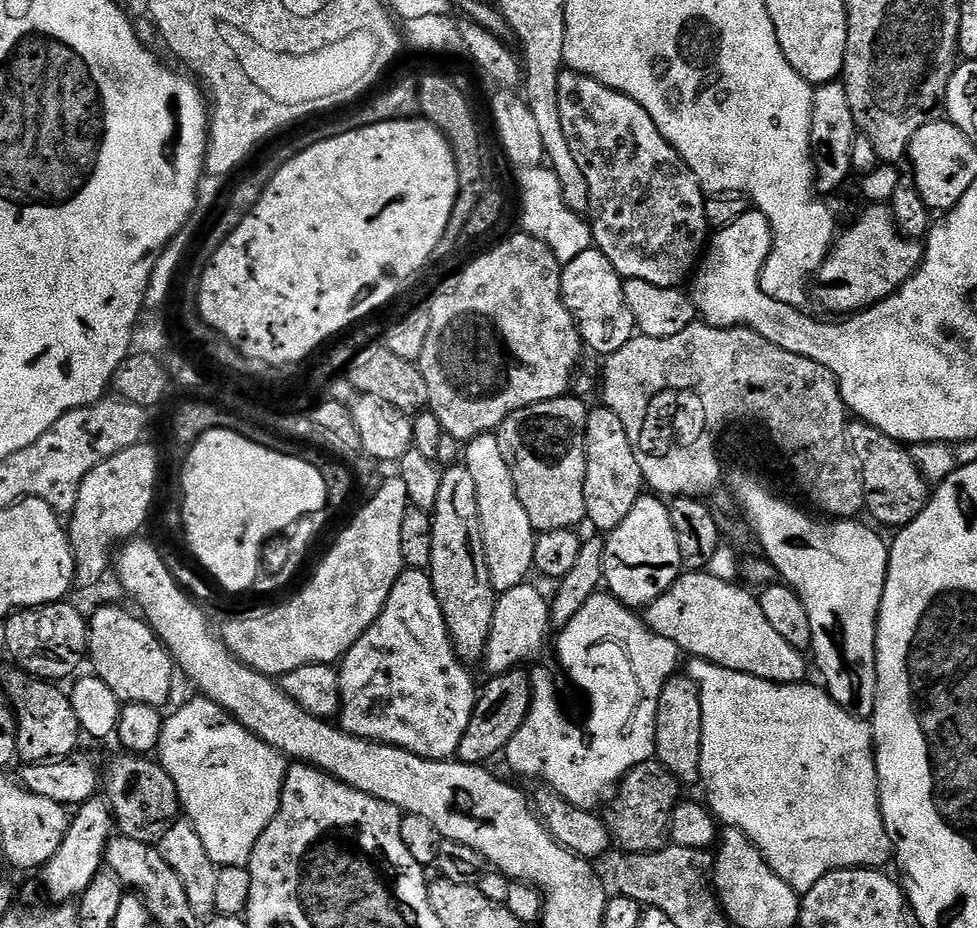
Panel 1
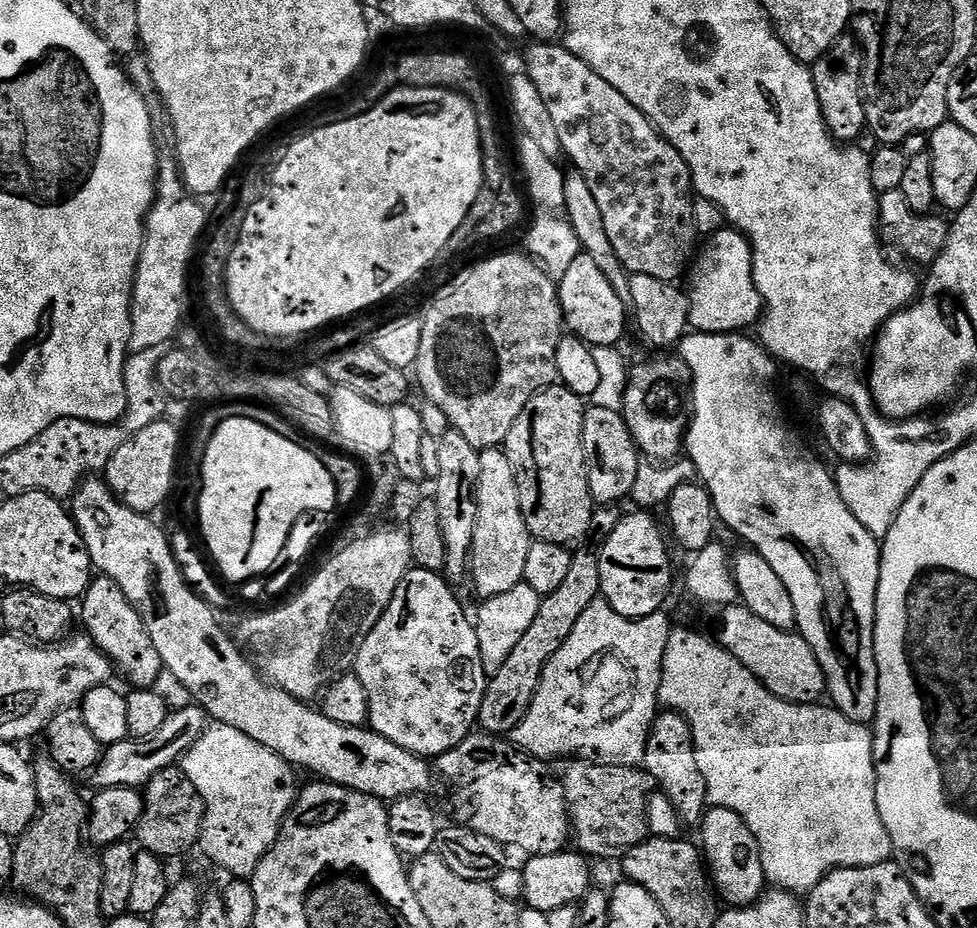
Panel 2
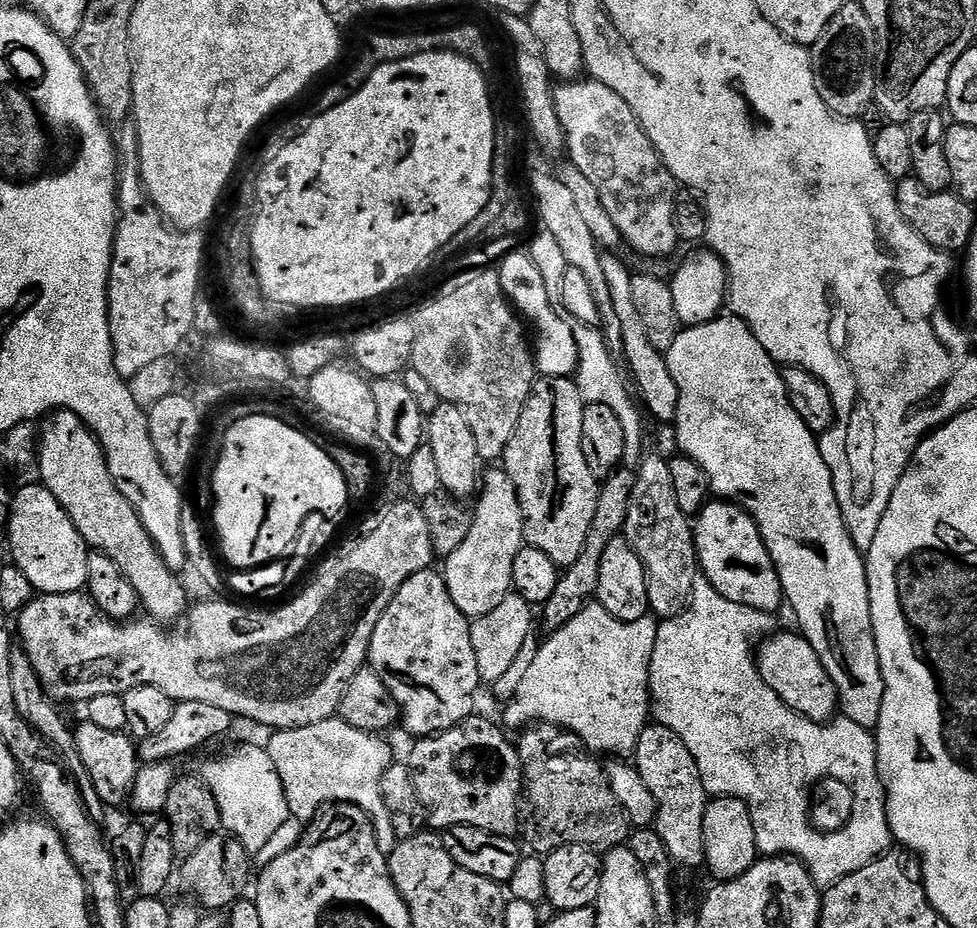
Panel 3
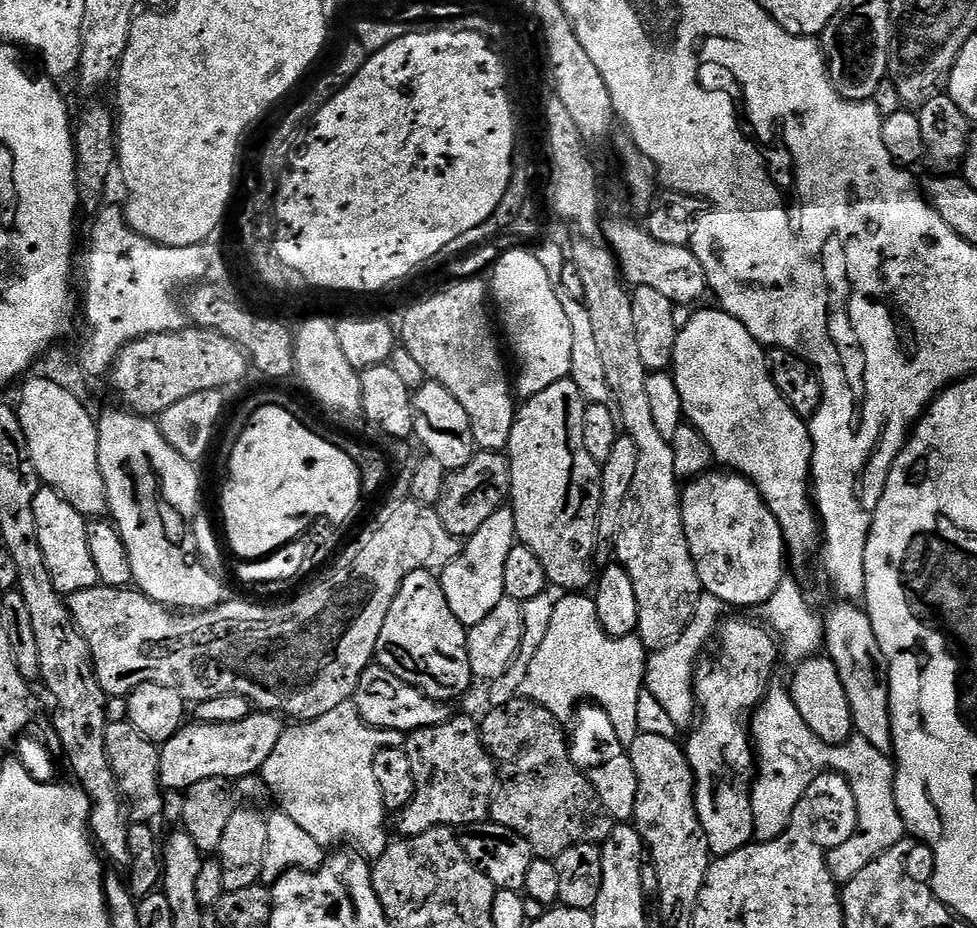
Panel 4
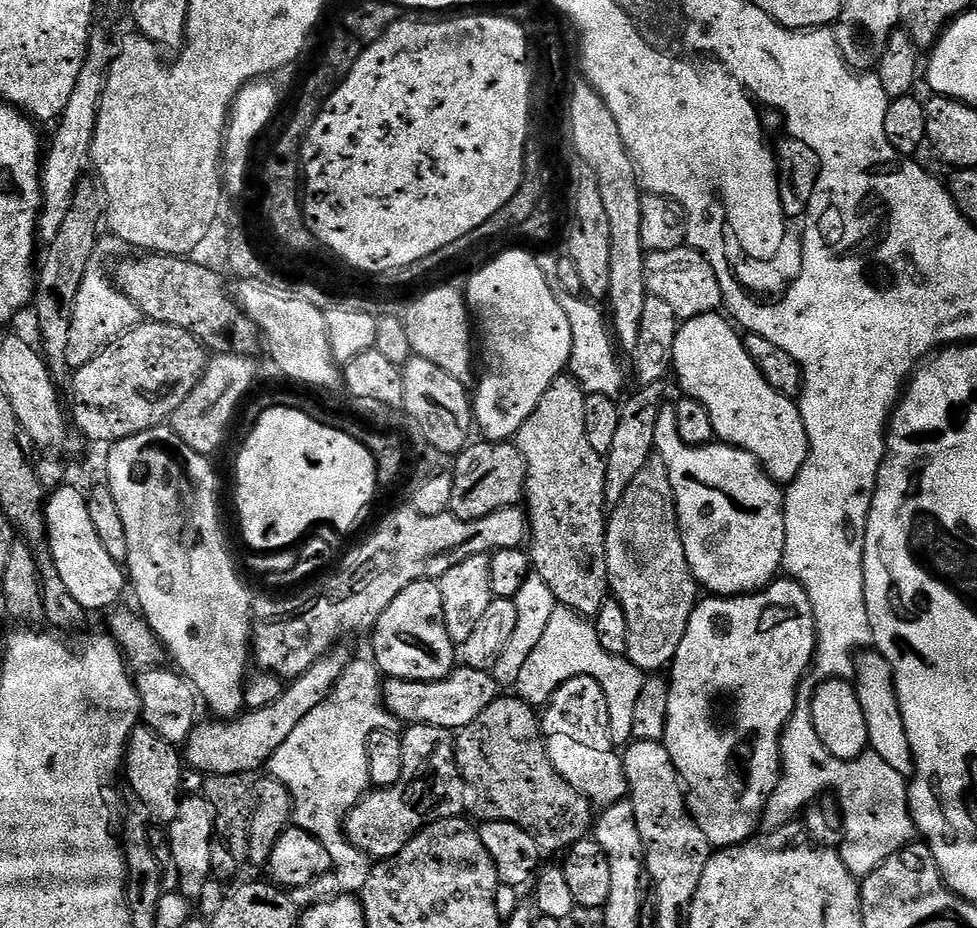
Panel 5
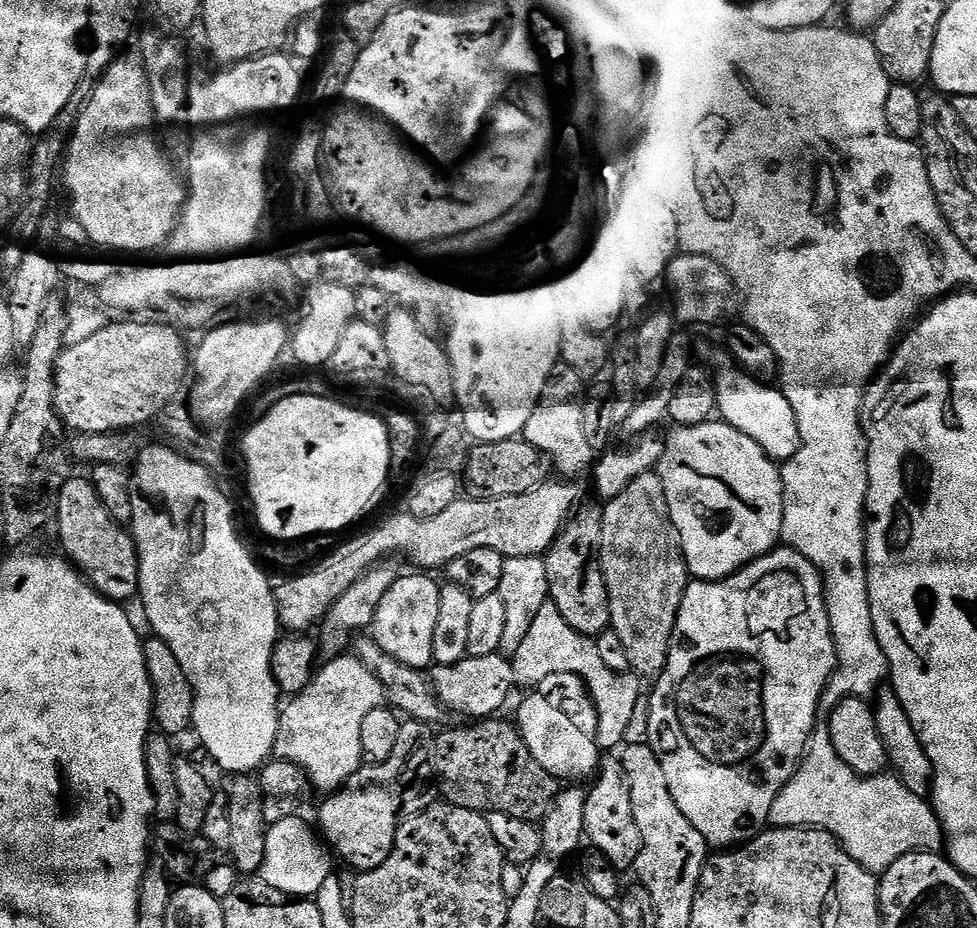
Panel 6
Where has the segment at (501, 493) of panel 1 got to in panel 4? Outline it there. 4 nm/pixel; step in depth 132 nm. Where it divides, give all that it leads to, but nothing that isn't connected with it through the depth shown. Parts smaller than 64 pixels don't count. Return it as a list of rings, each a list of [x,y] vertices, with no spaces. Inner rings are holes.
[[[505,506],[494,510],[482,526],[472,536],[467,537],[461,554],[454,558],[439,573],[442,591],[446,594],[446,602],[450,602],[450,610],[454,610],[454,618],[462,622],[465,628],[473,628],[498,602],[505,600],[504,575],[506,558],[510,550],[518,543],[516,527],[514,526],[514,514],[511,507]]]

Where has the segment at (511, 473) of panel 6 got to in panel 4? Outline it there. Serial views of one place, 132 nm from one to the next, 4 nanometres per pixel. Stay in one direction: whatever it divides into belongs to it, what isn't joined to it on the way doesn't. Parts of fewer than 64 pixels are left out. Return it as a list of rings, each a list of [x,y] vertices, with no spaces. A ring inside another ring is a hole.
[[[477,451],[466,462],[466,466],[449,471],[446,486],[442,486],[442,498],[434,506],[442,526],[450,535],[457,538],[472,536],[494,514],[494,510],[505,507],[512,490],[510,482],[510,464],[504,452]]]

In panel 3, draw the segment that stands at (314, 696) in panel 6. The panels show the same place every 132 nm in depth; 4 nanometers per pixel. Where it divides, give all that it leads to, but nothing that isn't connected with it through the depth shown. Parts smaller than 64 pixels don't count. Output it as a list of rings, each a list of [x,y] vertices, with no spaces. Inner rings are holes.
[[[333,718],[305,728],[281,728],[273,731],[269,736],[272,737],[266,741],[266,747],[270,754],[270,762],[274,762],[274,768],[278,770],[278,776],[282,778],[288,811],[295,819],[311,822],[329,804],[353,804],[372,819],[378,838],[378,848],[386,854],[396,849],[398,841],[394,834],[394,826],[390,823],[390,810],[386,810],[386,802],[382,802],[382,786],[380,785],[382,774],[394,763],[392,748],[384,741],[383,735],[363,732],[350,726],[342,718]]]

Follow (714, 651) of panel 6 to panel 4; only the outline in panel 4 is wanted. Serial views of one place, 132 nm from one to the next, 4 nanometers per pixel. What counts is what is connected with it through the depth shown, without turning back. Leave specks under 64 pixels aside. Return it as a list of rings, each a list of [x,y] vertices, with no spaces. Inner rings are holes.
[[[727,619],[718,632],[720,653],[713,660],[701,659],[696,669],[694,691],[702,709],[702,719],[687,733],[686,751],[696,779],[698,818],[706,834],[708,851],[716,858],[742,850],[753,843],[756,834],[751,785],[754,745],[740,715],[755,709],[763,699],[773,675],[776,656],[778,660],[777,637],[763,623],[760,624]]]

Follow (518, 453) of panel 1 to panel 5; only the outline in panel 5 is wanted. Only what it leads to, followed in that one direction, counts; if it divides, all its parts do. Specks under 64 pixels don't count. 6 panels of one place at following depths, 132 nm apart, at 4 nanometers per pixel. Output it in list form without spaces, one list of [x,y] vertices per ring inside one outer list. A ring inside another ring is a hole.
[[[571,375],[559,376],[538,402],[534,414],[522,422],[514,443],[526,462],[526,505],[530,533],[530,555],[535,575],[550,586],[557,605],[574,610],[579,616],[594,618],[609,599],[608,567],[606,566],[606,490],[605,457],[599,456],[586,439],[586,393]]]

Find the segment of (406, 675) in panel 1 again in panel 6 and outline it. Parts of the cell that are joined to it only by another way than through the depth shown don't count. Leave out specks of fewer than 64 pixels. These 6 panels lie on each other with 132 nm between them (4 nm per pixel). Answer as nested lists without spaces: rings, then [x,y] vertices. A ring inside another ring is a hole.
[[[402,574],[386,590],[382,602],[378,602],[374,622],[370,629],[371,639],[378,642],[378,646],[390,658],[402,662],[411,668],[427,669],[427,664],[433,663],[434,654],[434,626],[438,626],[438,598],[441,585],[435,584],[428,574]]]

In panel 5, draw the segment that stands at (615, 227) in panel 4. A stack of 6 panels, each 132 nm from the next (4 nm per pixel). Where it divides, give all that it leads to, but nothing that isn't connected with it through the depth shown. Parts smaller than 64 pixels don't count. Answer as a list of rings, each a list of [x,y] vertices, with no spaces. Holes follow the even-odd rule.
[[[685,246],[678,250],[650,252],[647,253],[647,257],[648,294],[654,298],[662,298],[662,302],[667,302],[681,321],[716,312],[723,305],[722,286],[718,286],[718,274],[714,274],[714,266],[710,266],[710,262],[701,252]]]

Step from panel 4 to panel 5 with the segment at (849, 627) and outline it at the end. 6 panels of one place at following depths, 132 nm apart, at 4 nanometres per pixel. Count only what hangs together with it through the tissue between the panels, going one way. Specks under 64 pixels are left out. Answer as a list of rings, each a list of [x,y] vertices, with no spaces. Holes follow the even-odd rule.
[[[864,650],[856,657],[854,687],[858,694],[858,702],[862,702],[862,714],[866,717],[868,731],[868,747],[885,764],[889,773],[911,777],[916,770],[914,754],[910,750],[910,738],[906,738],[906,722],[902,718],[902,710],[896,693],[896,679],[890,662],[881,652]]]

